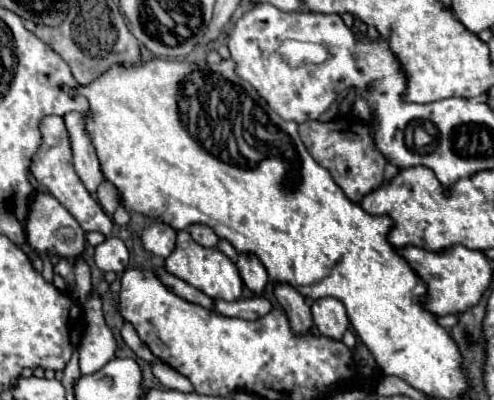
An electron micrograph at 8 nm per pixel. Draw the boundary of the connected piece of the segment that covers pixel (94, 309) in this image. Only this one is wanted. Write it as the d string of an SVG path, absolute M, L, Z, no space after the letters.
M90 295L84 303L84 319L86 319L86 331L78 345L80 353L80 371L84 375L100 371L116 351L116 341L112 337L112 331L104 323L102 317L102 301L96 295Z

